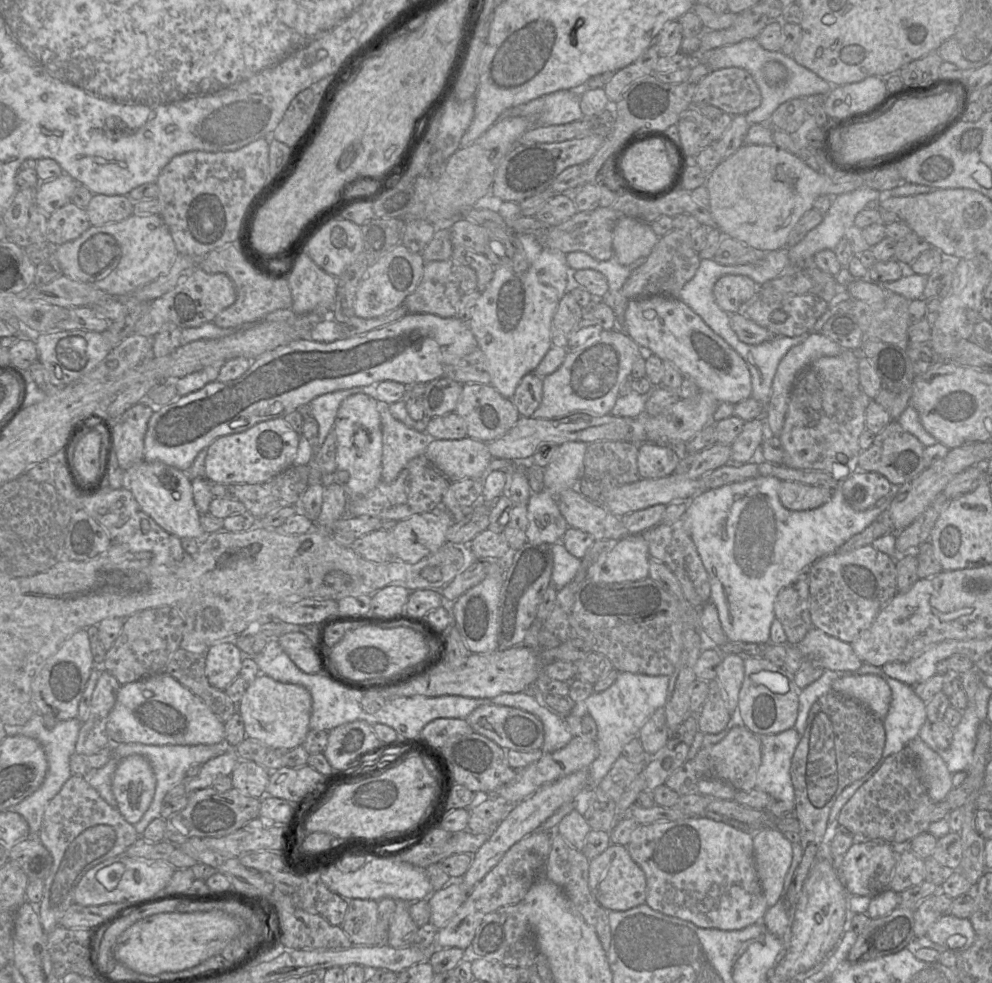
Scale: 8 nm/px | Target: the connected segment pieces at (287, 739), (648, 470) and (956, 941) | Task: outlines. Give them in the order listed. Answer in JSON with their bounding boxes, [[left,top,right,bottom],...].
[[237,674,312,749],[637,445,682,479],[926,914,976,951]]

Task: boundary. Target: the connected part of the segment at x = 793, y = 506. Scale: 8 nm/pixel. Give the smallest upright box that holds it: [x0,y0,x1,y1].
[778,481,836,510]

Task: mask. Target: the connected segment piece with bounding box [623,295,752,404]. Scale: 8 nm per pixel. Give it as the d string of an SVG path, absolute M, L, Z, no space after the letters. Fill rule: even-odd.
M653 295L629 300L623 320L623 331L647 354L653 354L662 361L670 361L684 377L691 378L700 391L711 393L719 403L737 404L751 398L751 375L745 361L678 297Z

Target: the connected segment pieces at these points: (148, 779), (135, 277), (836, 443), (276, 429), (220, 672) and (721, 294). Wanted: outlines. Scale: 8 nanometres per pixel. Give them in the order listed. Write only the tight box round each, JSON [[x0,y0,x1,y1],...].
[[112,754,156,825],[55,214,178,297],[779,349,871,481],[205,417,300,485],[205,642,243,690],[713,275,759,312]]

